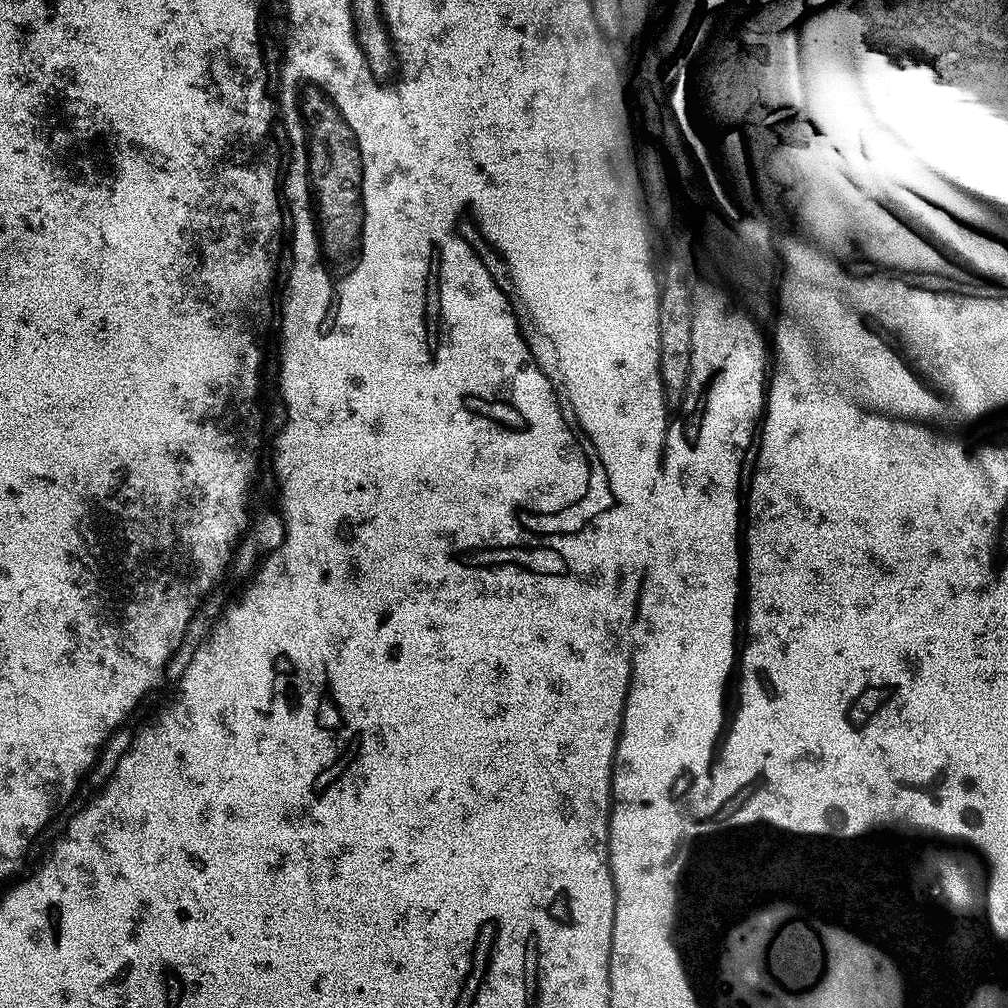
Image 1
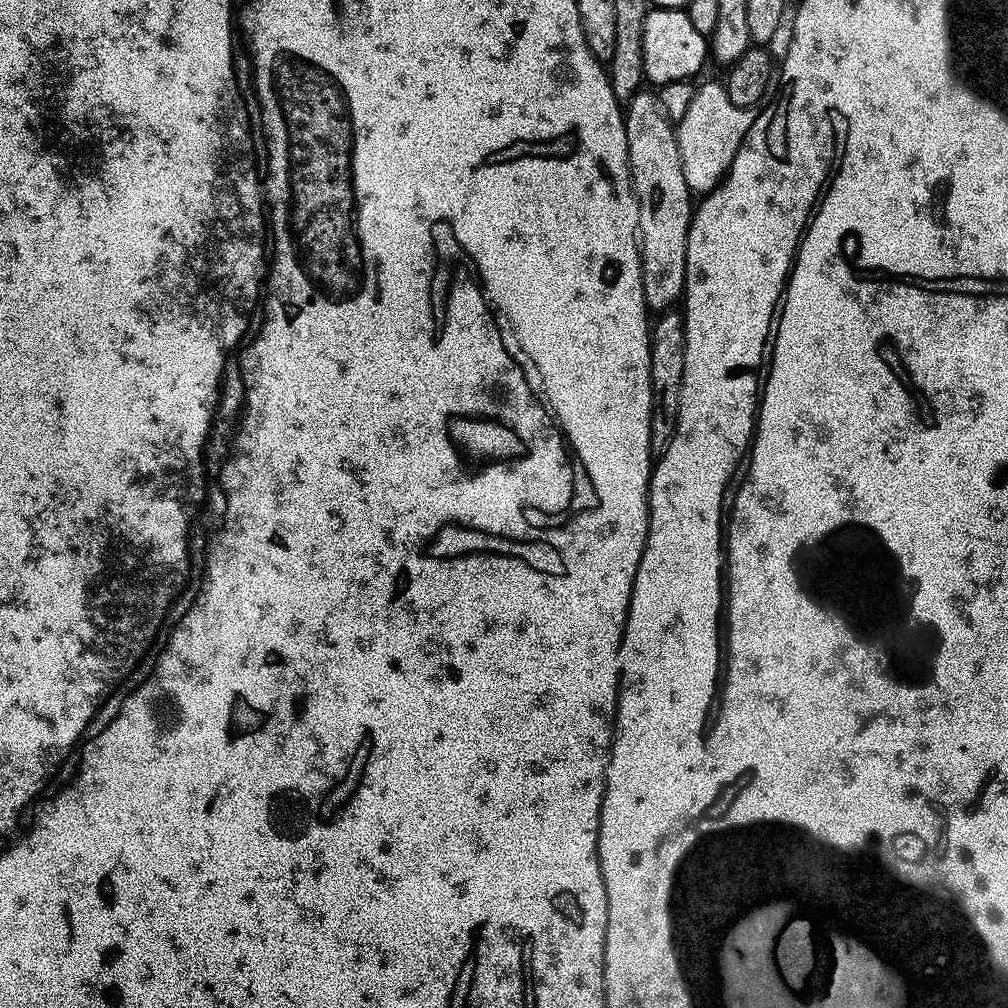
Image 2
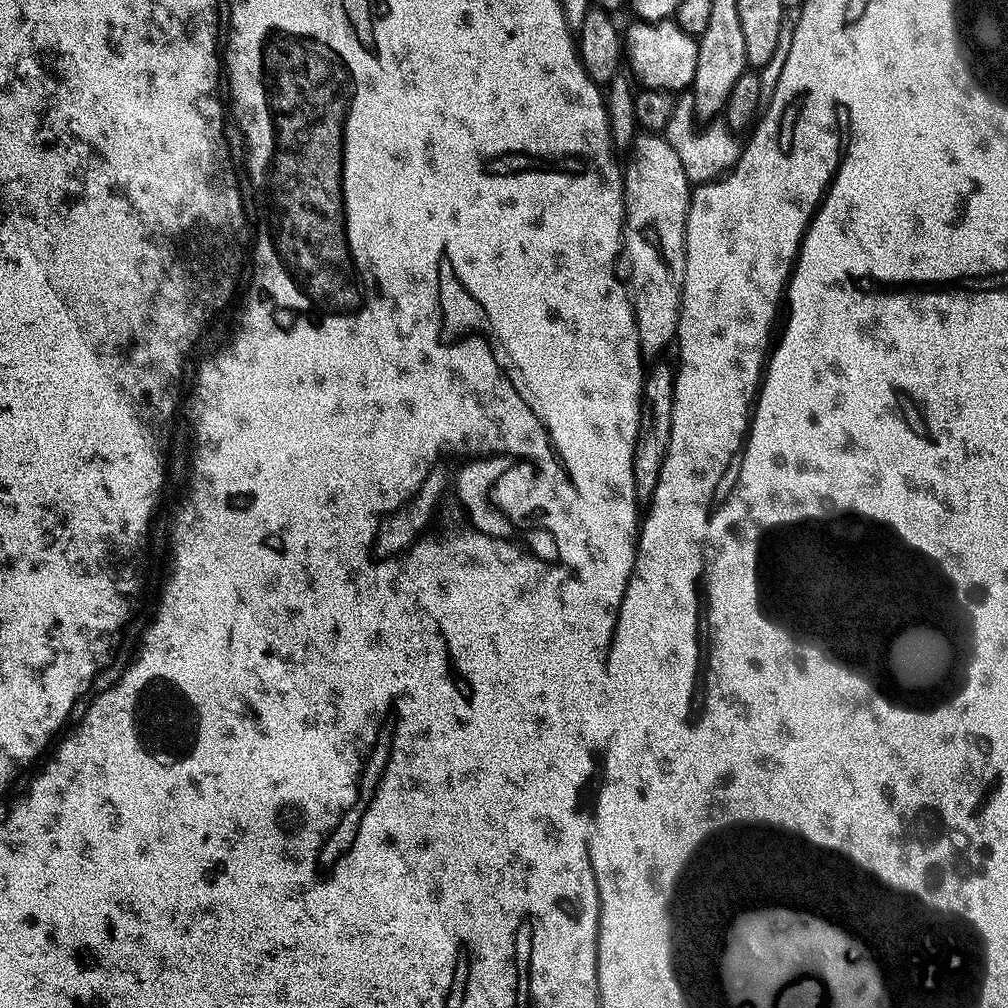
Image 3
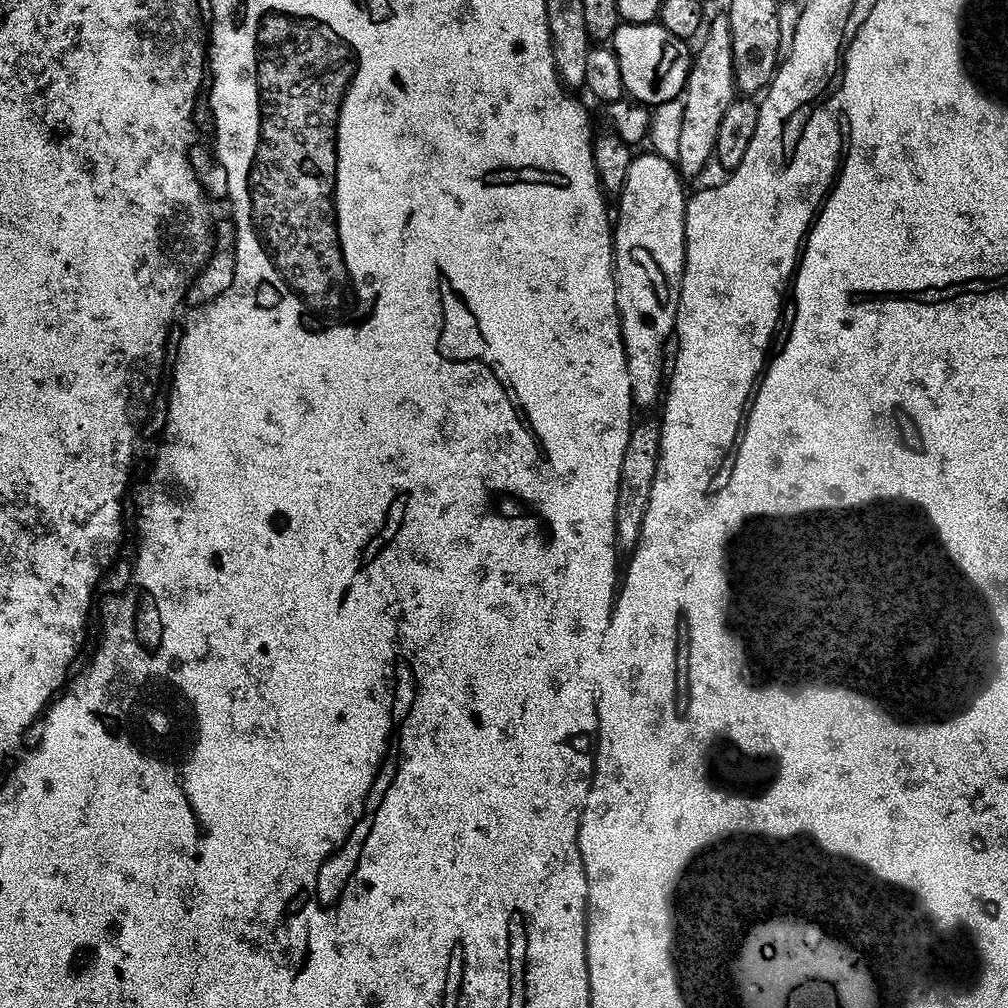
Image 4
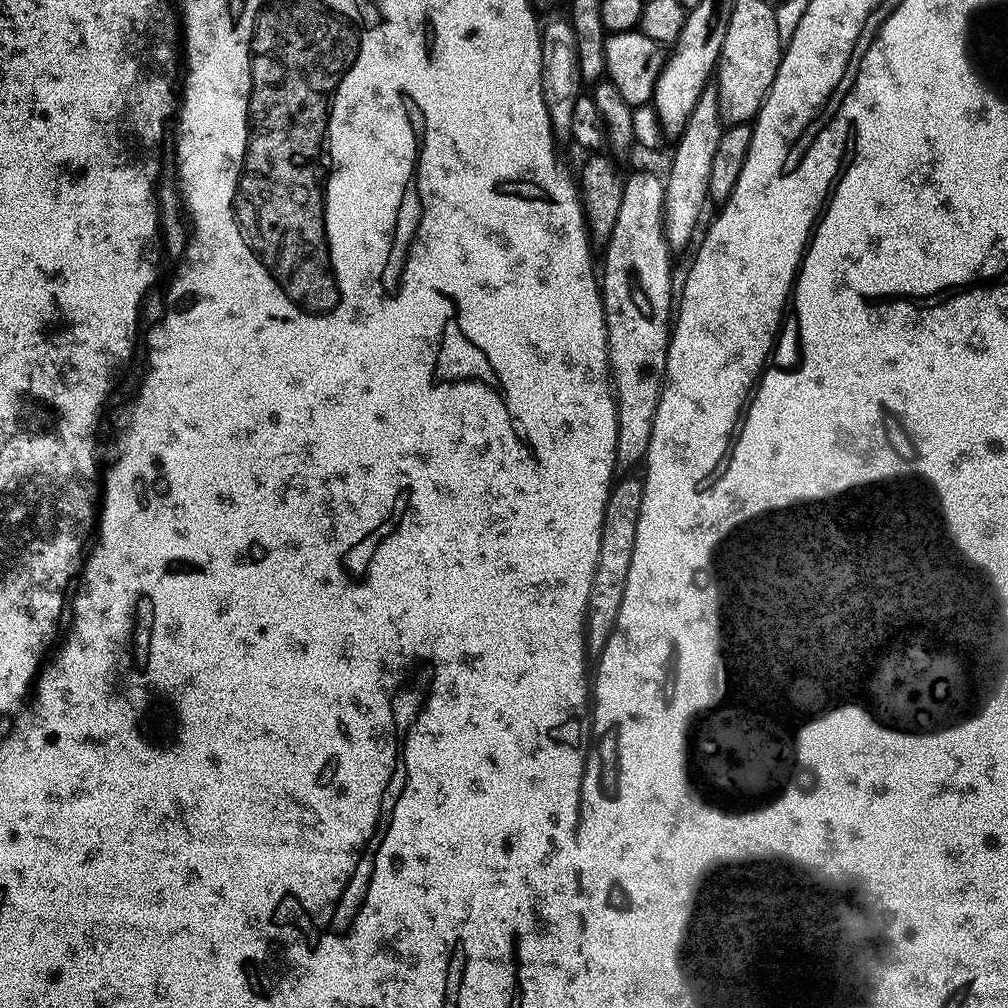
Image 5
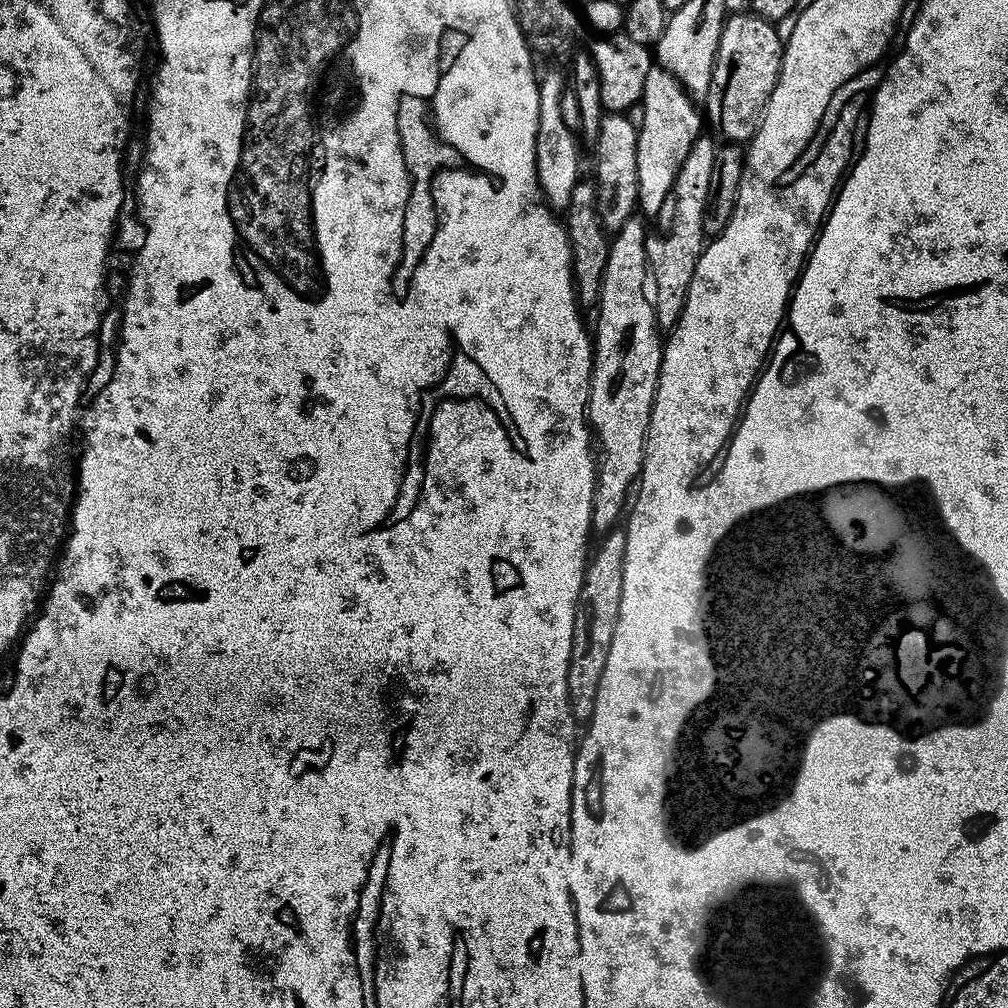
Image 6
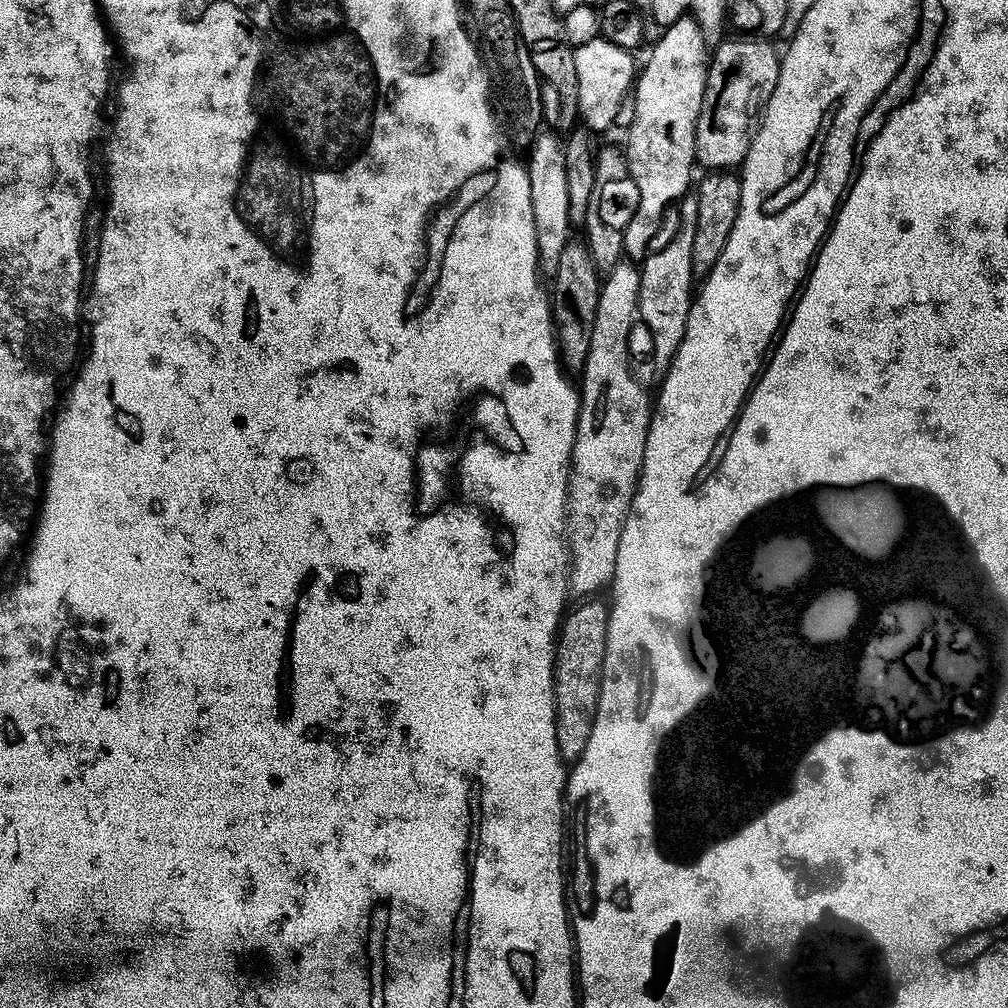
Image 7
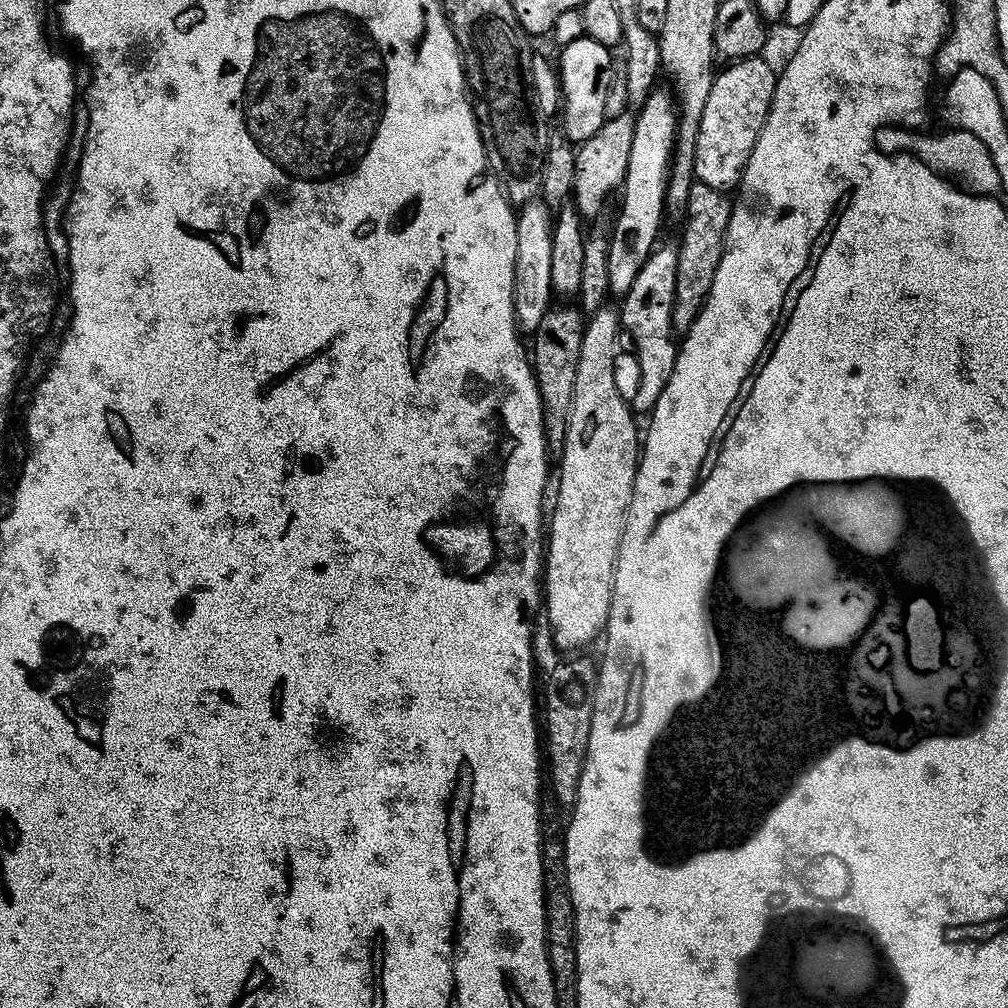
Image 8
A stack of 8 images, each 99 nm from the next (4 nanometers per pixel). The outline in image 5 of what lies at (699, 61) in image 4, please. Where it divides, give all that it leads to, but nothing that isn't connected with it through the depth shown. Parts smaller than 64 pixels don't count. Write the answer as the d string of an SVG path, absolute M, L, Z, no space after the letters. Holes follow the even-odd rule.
M704 87L698 102L694 102L694 110L690 110L690 118L686 118L686 126L675 137L676 149L672 152L668 176L664 180L664 236L668 240L668 247L673 250L684 248L691 242L696 223L704 212L704 203L710 200L710 166L714 163L714 149L725 127L720 118L715 87Z

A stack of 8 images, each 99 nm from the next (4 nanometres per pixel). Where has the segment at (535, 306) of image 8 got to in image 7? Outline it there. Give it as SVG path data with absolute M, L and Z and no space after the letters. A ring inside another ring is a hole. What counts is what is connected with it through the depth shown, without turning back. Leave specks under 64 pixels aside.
M541 130L537 132L526 154L528 155L526 167L530 178L530 206L534 210L534 234L540 255L538 263L541 273L544 274L555 273L558 254L568 244L570 239L568 231L573 227L568 214L570 198L567 197L566 191L564 143L565 141L555 131Z

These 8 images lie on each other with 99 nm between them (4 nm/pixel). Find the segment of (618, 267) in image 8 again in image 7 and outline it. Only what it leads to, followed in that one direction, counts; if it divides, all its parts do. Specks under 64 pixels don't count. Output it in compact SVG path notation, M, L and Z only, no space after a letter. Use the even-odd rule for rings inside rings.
M681 18L667 25L661 31L664 33L661 34L660 41L653 46L648 61L642 64L634 81L635 113L633 124L626 130L628 136L626 155L629 174L638 190L638 204L634 216L624 228L623 242L623 255L632 262L643 261L648 255L653 247L652 239L660 228L660 219L663 218L664 211L685 195L683 192L687 190L688 183L689 188L693 183L692 168L694 169L696 164L696 127L698 114L702 110L710 59L710 48L704 45L704 36L700 33L699 27L701 28L701 25L692 18Z

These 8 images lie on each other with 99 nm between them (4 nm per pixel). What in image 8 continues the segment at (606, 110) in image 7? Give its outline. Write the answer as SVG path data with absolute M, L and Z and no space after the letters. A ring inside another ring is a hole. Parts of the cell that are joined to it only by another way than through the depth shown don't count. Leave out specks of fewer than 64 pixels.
M582 34L574 42L563 45L558 63L559 88L562 93L563 135L573 142L588 140L603 126L606 114L606 98L612 79L610 48Z

